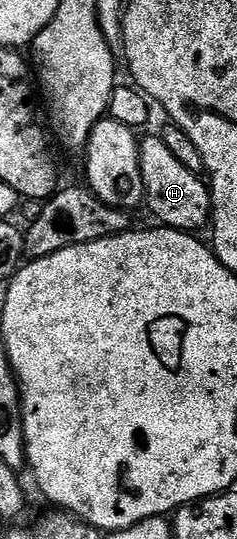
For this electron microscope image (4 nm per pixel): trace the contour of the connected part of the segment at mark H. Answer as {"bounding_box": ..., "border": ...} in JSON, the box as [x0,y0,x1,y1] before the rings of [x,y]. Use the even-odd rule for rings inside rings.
{"bounding_box":[139,135,211,233],"border":[[[151,135],[139,144],[139,165],[143,178],[143,198],[145,207],[164,227],[175,231],[199,233],[208,226],[211,217],[211,193],[208,184],[200,176],[193,174],[173,152],[165,146],[165,141],[158,135]]]}

